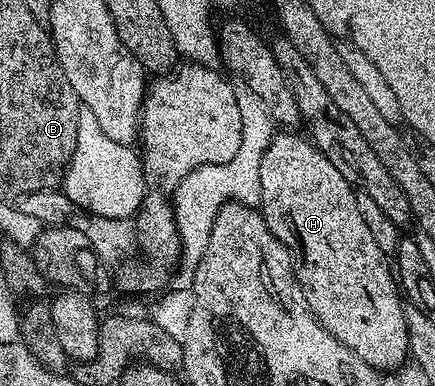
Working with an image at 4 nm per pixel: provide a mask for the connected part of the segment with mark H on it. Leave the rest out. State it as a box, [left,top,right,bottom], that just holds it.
[260,134,410,370]

